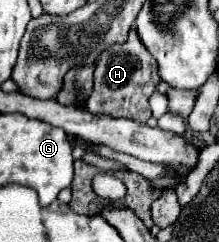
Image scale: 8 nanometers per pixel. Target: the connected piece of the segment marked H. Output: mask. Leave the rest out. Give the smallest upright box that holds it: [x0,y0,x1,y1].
[86,28,160,122]

